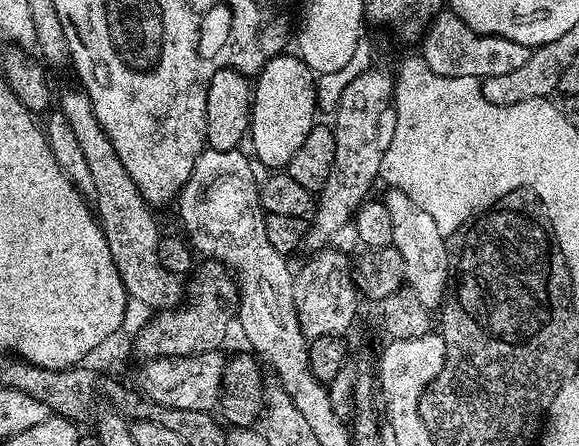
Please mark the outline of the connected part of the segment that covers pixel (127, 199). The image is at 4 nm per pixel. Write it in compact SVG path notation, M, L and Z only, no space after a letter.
M84 90L76 91L62 94L59 111L67 118L75 138L79 141L79 147L87 158L91 183L95 185L95 194L91 197L95 205L95 215L107 238L115 270L119 270L119 278L128 299L143 302L151 310L174 308L182 301L183 284L182 281L177 281L180 280L178 273L169 272L167 266L163 266L157 253L163 236L162 233L157 233L154 209L137 189L131 174L127 174L123 162L119 162L119 154L115 154L111 138L107 138L103 126L95 118L89 95Z

